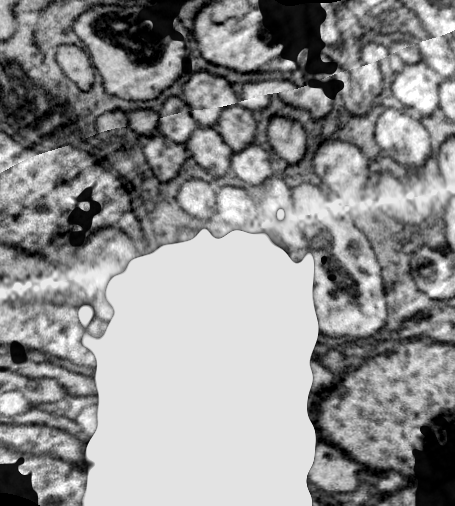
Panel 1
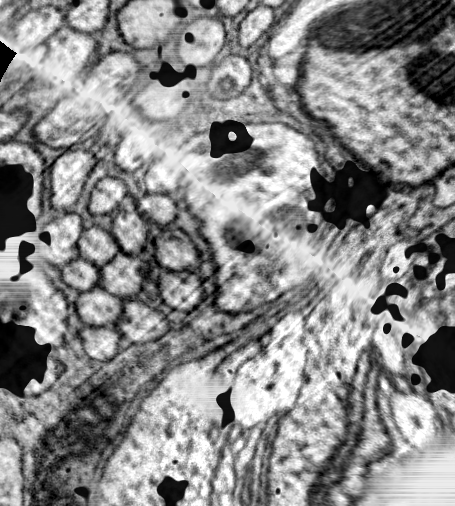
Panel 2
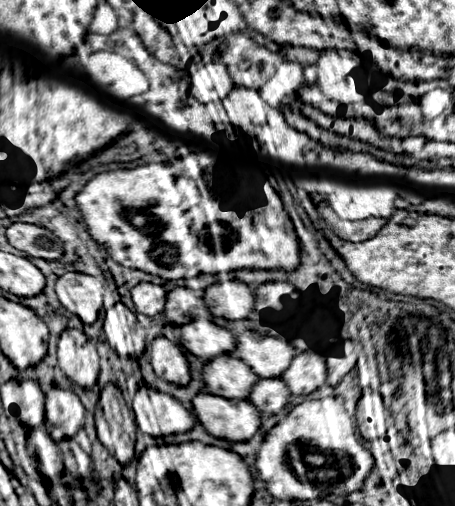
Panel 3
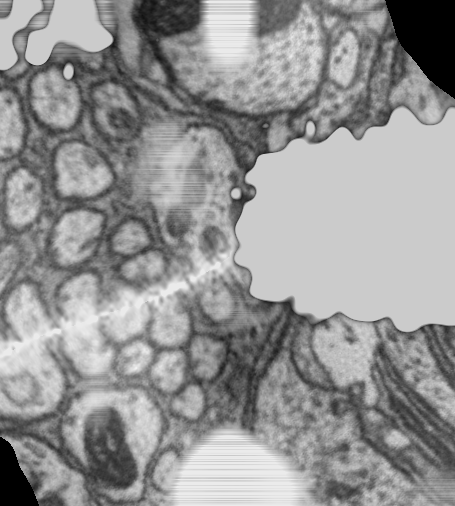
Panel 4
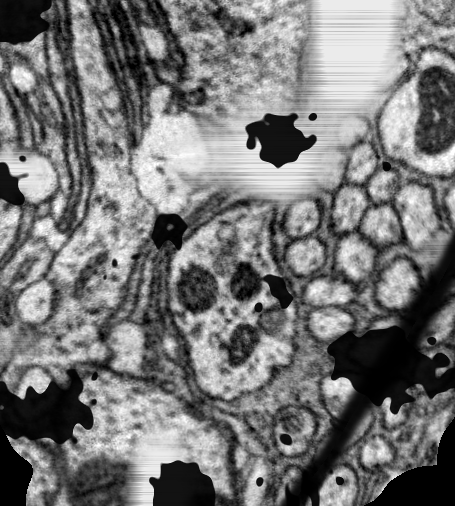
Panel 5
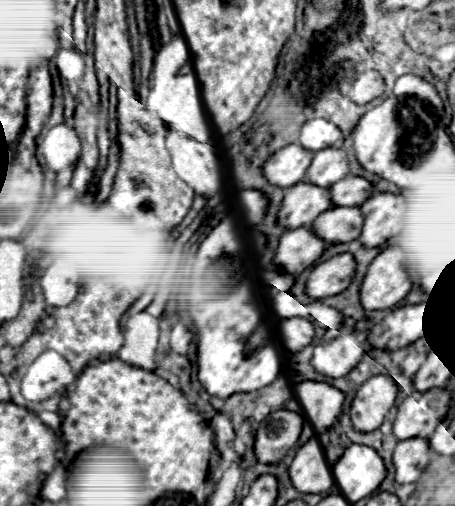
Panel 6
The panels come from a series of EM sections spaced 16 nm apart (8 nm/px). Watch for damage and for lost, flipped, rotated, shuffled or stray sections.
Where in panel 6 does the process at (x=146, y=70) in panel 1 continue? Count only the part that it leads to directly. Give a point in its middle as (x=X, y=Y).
(x=402, y=141)

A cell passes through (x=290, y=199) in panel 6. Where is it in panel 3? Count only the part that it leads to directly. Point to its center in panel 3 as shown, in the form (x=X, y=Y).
(x=269, y=356)

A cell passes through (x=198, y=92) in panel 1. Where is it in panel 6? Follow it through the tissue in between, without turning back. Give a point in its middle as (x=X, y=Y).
(x=385, y=213)

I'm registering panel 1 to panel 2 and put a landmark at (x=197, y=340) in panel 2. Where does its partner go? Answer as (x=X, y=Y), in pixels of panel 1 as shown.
(x=149, y=206)

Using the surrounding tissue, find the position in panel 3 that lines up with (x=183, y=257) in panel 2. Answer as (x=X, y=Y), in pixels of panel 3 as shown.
(x=236, y=293)

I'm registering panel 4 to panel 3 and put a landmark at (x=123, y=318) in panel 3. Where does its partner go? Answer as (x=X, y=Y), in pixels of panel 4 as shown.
(x=89, y=226)

